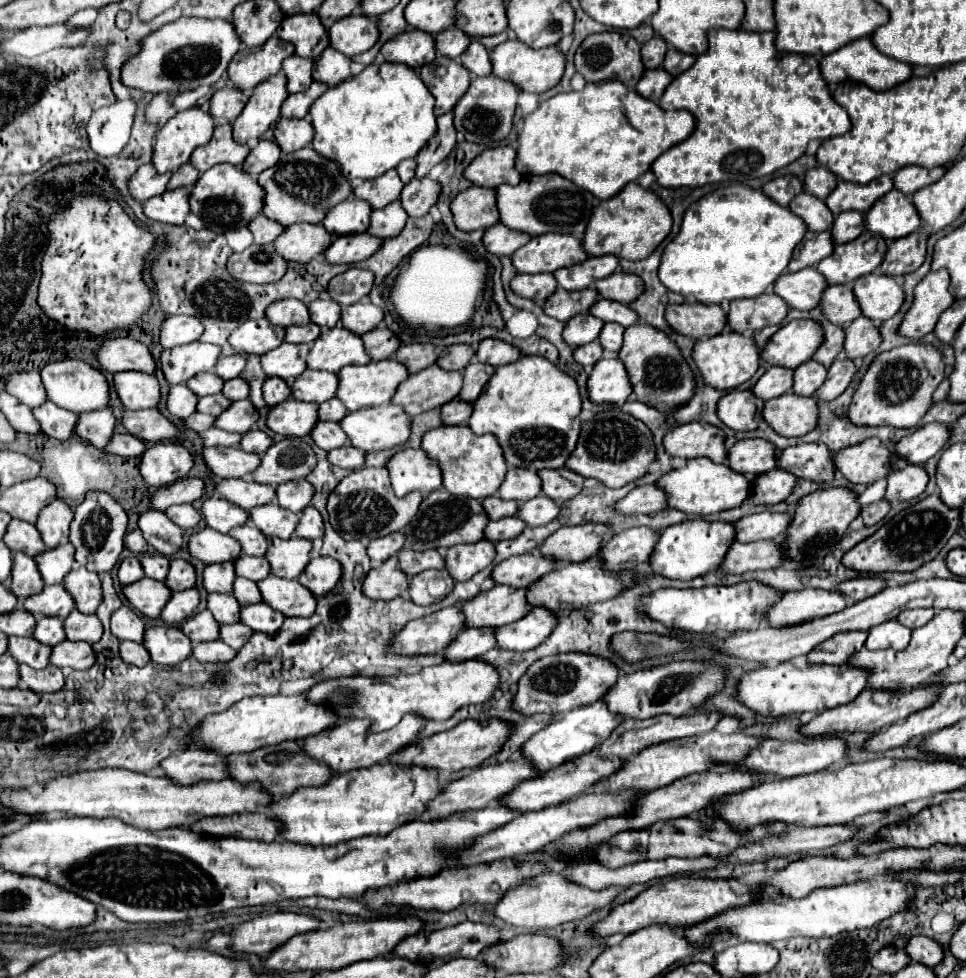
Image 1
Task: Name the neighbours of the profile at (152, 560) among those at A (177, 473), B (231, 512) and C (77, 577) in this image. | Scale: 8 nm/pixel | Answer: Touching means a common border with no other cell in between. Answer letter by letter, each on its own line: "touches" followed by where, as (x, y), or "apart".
A: apart
B: apart
C: apart

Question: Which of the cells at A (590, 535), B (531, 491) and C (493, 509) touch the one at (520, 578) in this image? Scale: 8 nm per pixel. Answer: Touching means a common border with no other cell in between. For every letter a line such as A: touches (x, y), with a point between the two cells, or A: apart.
A: touches (550, 558)
B: apart
C: apart

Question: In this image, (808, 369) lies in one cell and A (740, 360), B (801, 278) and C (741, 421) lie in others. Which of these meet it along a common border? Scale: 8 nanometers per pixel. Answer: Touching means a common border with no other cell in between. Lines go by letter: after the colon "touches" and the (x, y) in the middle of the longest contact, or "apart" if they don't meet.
A: apart
B: apart
C: apart

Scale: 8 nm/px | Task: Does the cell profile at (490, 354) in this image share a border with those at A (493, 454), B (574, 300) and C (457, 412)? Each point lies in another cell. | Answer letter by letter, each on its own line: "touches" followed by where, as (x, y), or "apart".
A: apart
B: apart
C: apart

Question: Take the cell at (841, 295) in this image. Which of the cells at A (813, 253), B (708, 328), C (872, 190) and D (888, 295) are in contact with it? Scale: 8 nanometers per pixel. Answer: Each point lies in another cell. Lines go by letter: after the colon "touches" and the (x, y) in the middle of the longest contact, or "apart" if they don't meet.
A: apart
B: apart
C: apart
D: touches (855, 299)

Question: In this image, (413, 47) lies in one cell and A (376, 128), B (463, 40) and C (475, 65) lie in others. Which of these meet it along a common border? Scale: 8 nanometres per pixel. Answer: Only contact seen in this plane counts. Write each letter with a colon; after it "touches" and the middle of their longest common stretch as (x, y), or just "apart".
A: touches (403, 63)
B: touches (435, 43)
C: apart

